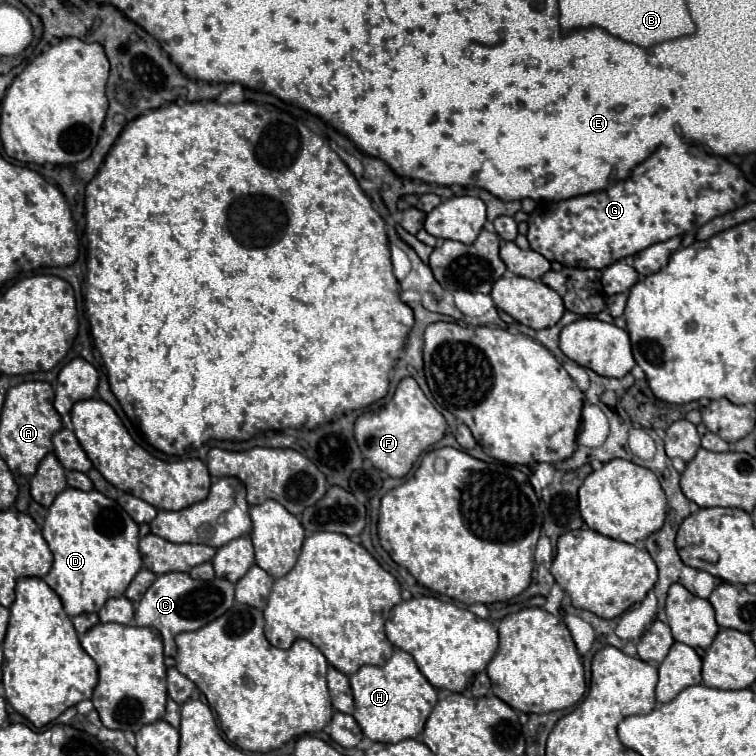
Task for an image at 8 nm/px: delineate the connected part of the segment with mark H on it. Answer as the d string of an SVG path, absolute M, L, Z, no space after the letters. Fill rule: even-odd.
M395 650L385 666L361 666L349 680L355 696L353 718L361 726L363 734L373 742L401 742L405 738L417 738L438 701L437 690L421 674L413 656L403 650Z

